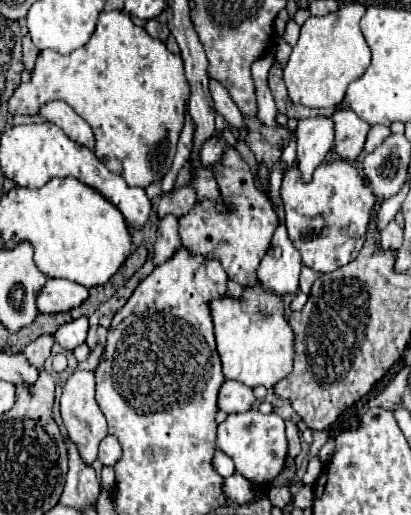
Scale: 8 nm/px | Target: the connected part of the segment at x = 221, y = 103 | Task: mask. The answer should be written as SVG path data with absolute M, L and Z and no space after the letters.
M209 80L209 90L211 90L211 96L213 96L213 102L215 102L215 110L233 126L233 128L243 128L245 130L245 124L243 124L243 116L239 112L239 108L235 106L235 102L231 100L227 88L223 84L219 84L217 80Z

